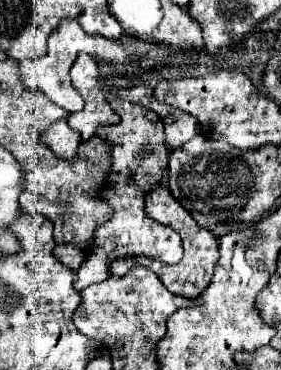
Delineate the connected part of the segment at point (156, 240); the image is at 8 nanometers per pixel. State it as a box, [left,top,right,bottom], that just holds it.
[74,73,182,291]

